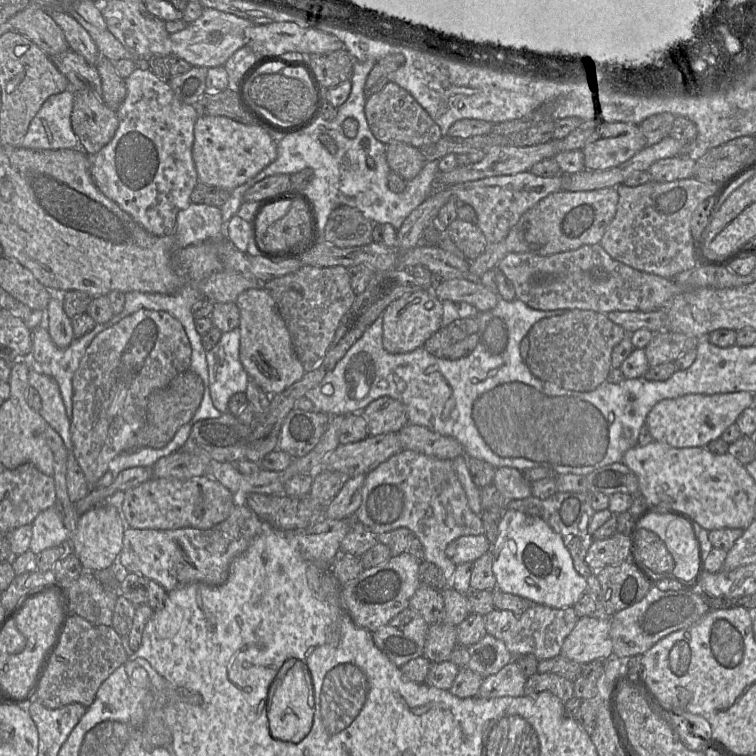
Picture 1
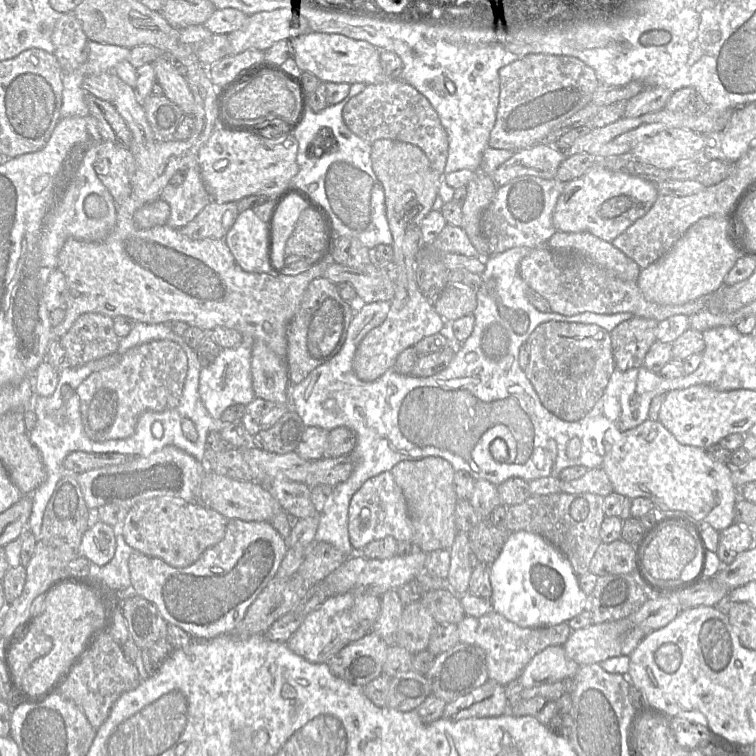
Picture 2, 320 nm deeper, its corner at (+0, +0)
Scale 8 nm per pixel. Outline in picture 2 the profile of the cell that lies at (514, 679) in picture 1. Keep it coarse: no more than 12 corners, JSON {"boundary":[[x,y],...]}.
{"boundary":[[488,680],[446,704],[441,718],[490,718],[508,710],[505,686]]}

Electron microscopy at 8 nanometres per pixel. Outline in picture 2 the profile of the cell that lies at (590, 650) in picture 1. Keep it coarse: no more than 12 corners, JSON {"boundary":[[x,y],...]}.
{"boundary":[[563,646],[533,657],[518,680],[523,688],[563,681],[580,665]]}

